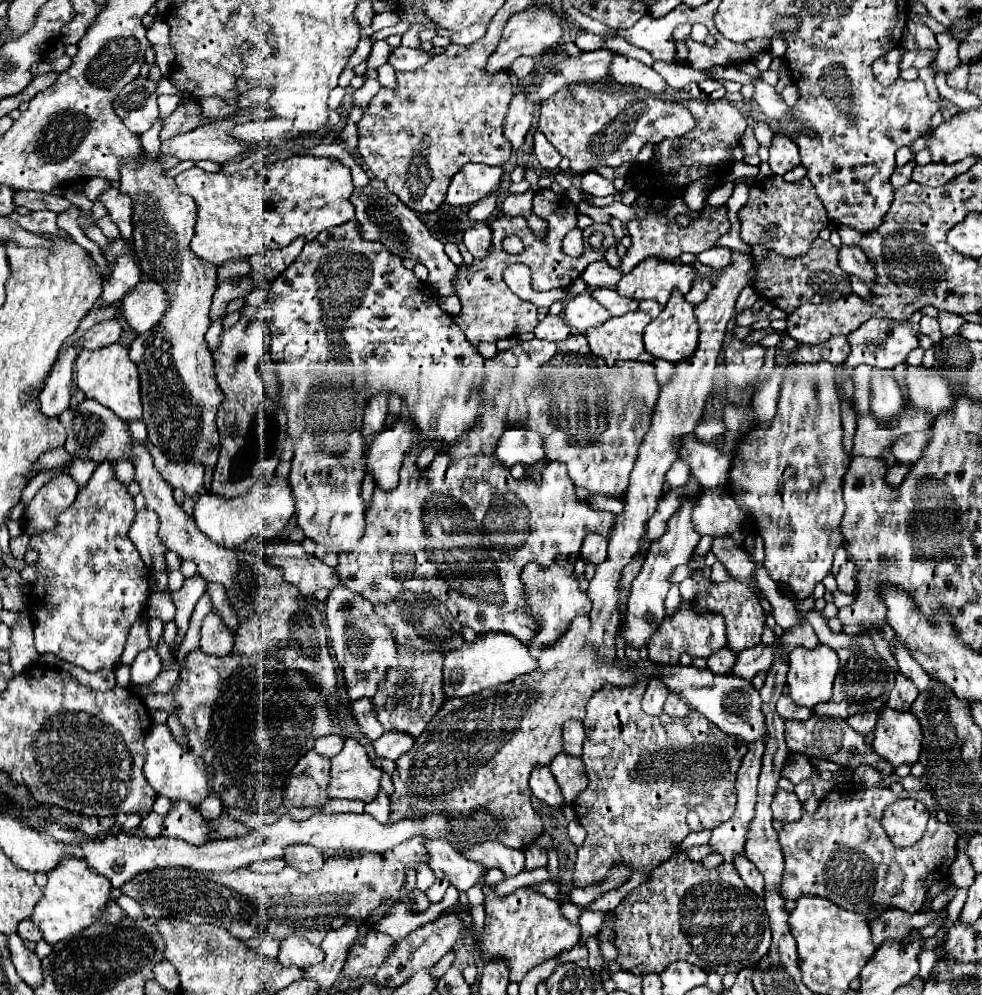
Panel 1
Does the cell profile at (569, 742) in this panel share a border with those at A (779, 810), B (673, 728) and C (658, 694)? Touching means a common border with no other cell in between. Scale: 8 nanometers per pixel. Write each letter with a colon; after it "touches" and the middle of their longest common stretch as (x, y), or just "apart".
A: apart
B: touches (584, 739)
C: apart

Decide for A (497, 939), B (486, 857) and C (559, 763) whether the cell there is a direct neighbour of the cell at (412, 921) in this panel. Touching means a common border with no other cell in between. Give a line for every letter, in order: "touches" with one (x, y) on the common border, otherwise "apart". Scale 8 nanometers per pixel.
A: apart
B: apart
C: apart

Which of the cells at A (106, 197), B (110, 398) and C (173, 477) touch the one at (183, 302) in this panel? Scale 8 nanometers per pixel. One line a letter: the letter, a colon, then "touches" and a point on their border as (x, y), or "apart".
A: touches (131, 209)
B: touches (139, 381)
C: touches (173, 458)

